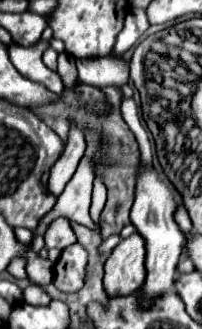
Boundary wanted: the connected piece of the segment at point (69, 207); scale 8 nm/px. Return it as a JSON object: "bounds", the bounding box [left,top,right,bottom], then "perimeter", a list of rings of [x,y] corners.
{"bounds":[33,131,100,235],"perimeter":[[[86,131],[86,153],[74,173],[74,177],[68,181],[64,193],[58,197],[56,207],[46,214],[40,221],[39,226],[33,232],[35,235],[44,235],[50,224],[58,217],[68,217],[70,221],[76,221],[94,233],[100,235],[100,225],[92,221],[88,209],[90,209],[90,195],[92,195],[92,181],[96,175],[96,165],[92,161],[94,149],[96,149],[98,135],[94,131]]]}

